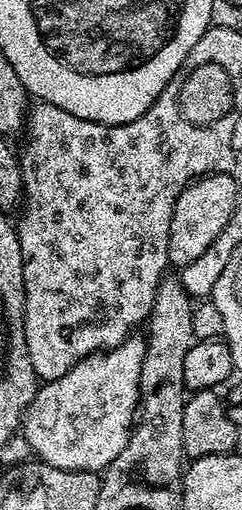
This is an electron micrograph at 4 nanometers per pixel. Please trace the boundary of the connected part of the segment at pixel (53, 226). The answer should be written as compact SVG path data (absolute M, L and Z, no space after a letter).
M173 83L164 85L160 97L152 101L152 105L136 121L128 121L120 125L108 125L88 121L84 117L76 117L64 109L51 103L35 102L29 108L28 118L24 124L26 144L20 147L20 168L22 172L22 189L24 192L24 206L22 216L16 219L16 230L20 249L22 250L22 276L26 310L24 323L24 341L28 347L28 357L32 361L32 369L38 374L39 380L49 381L62 377L72 365L76 365L84 357L96 351L109 351L111 347L120 345L125 339L135 334L150 318L150 310L156 297L159 279L167 274L167 253L169 226L171 224L173 206L180 197L181 191L194 181L194 171L202 174L202 167L214 170L214 163L222 159L221 150L226 136L226 119L215 118L211 127L197 127L197 122L185 119L181 115L177 97L172 95Z

